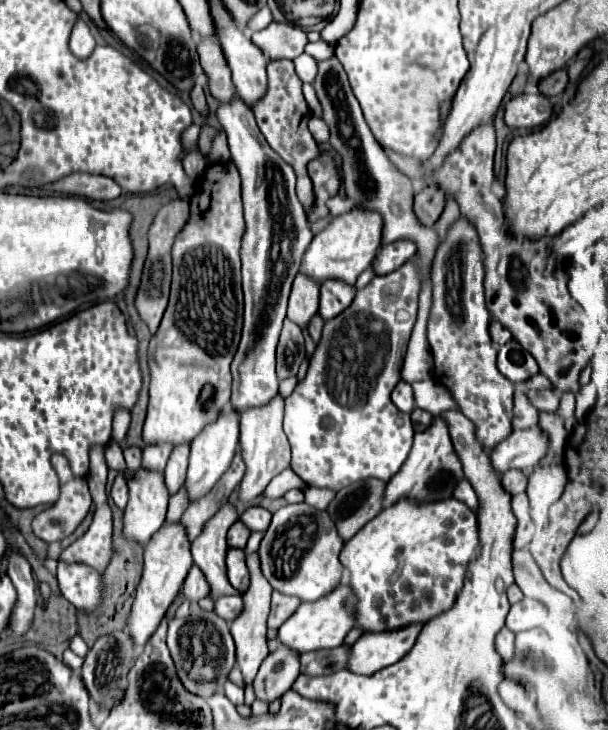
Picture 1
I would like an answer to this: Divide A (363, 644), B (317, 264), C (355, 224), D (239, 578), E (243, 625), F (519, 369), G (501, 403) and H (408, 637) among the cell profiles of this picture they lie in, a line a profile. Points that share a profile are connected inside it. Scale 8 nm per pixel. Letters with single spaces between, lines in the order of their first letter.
A H
B C
D
E
F
G

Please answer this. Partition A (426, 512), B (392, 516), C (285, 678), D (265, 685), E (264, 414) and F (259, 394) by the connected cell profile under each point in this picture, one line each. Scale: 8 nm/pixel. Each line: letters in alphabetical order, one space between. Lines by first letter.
A B
C D
E
F

